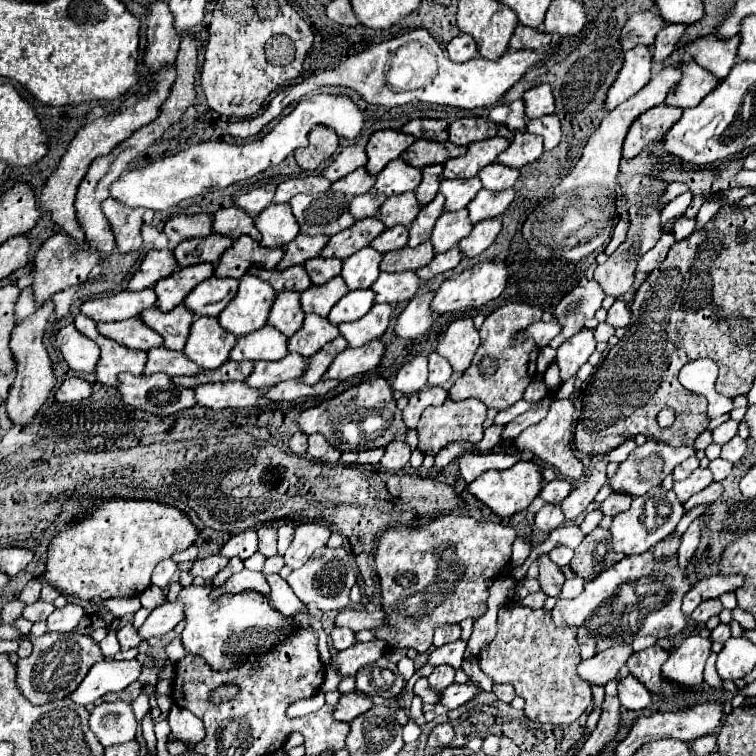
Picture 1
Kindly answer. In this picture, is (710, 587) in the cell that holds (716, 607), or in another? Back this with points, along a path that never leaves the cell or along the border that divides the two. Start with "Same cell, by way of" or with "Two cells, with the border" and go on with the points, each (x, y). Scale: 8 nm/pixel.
Two cells, with the border (690, 617), (692, 611), (694, 611), (694, 609), (696, 609), (696, 607), (698, 607), (700, 603), (703, 603), (708, 599), (720, 598)

